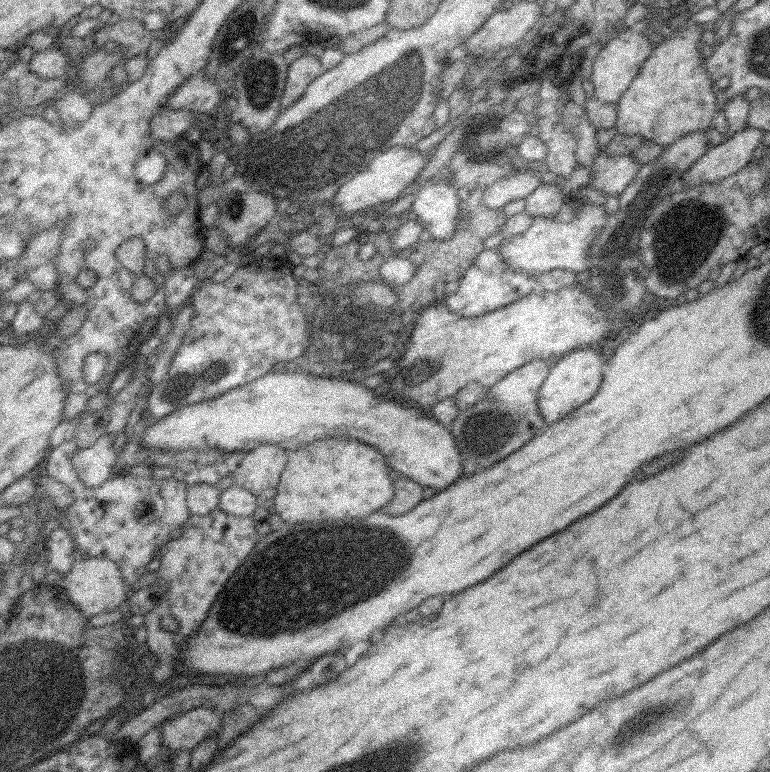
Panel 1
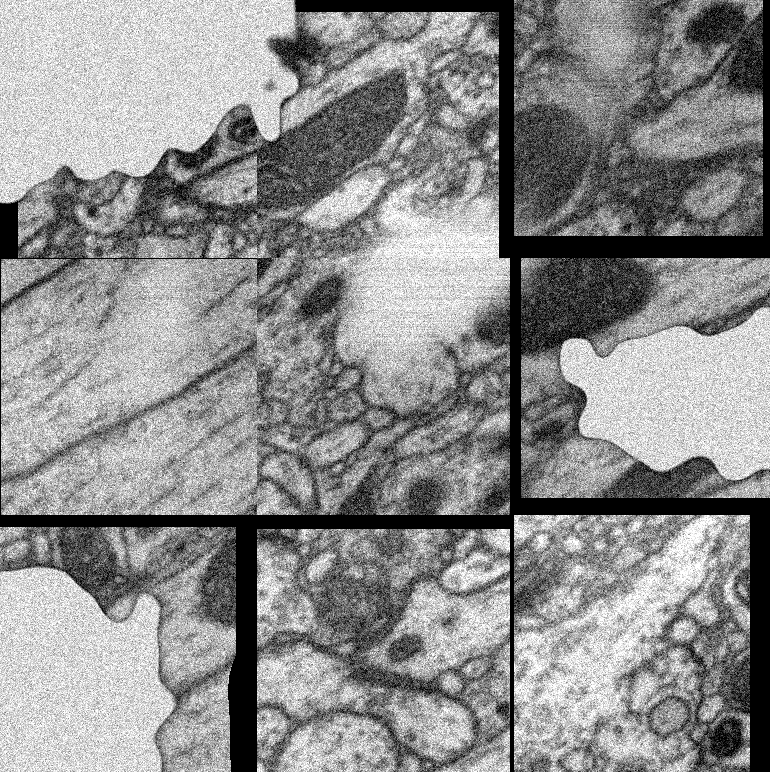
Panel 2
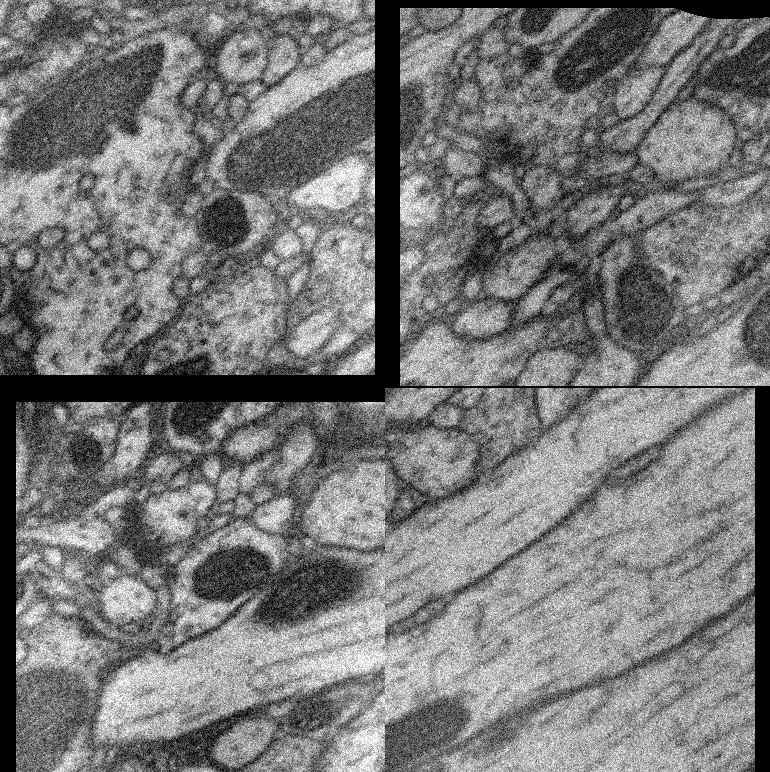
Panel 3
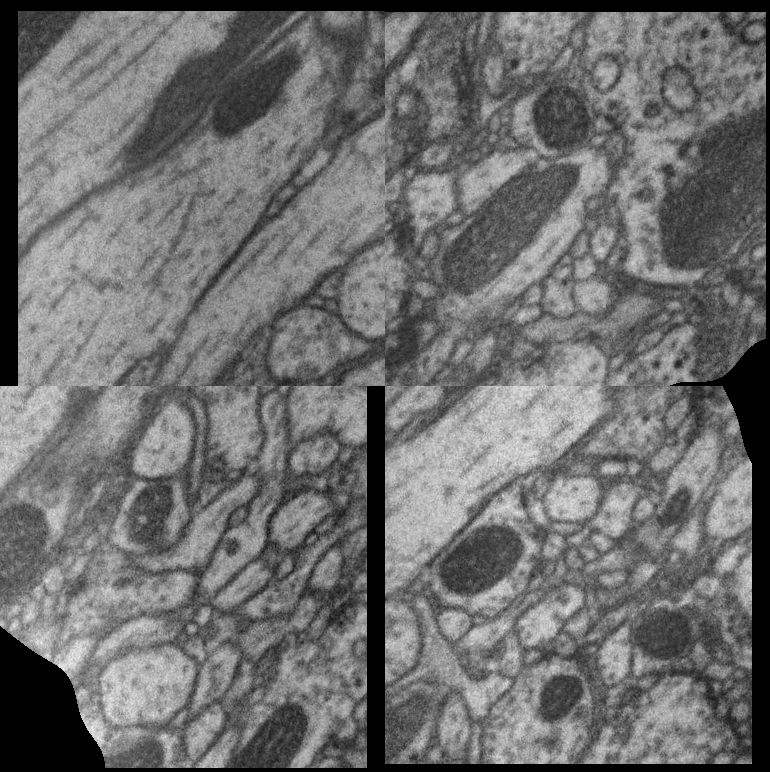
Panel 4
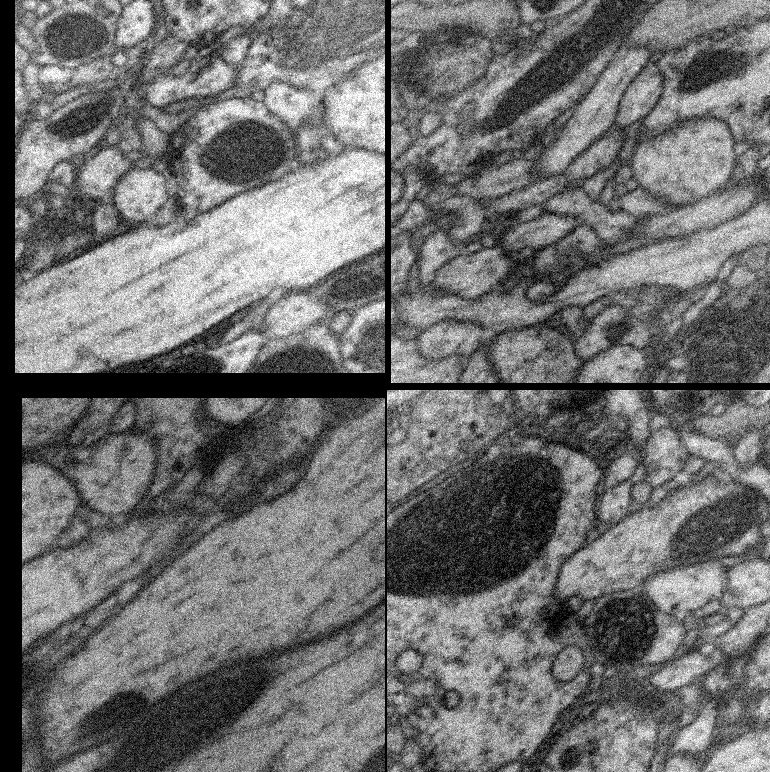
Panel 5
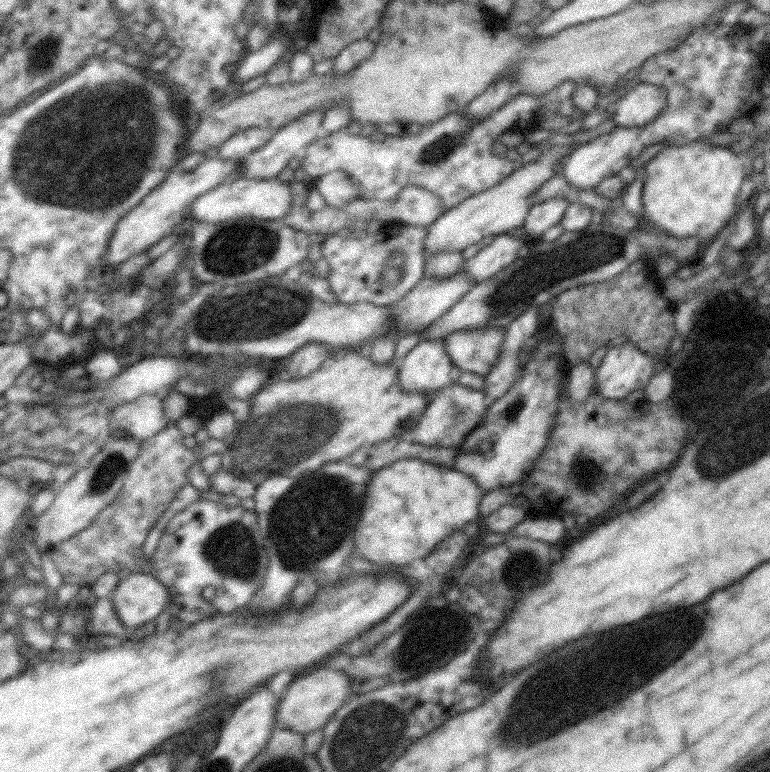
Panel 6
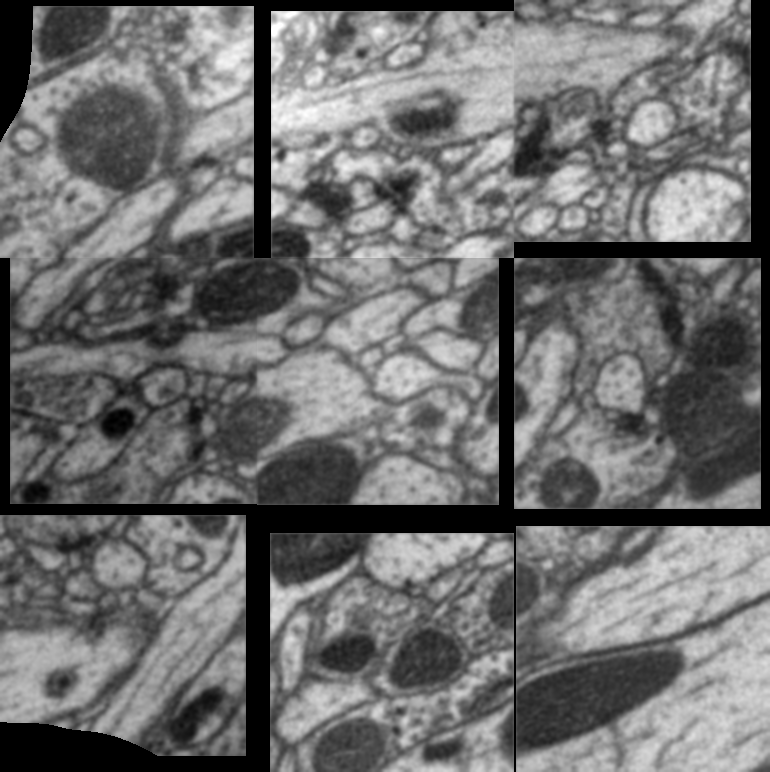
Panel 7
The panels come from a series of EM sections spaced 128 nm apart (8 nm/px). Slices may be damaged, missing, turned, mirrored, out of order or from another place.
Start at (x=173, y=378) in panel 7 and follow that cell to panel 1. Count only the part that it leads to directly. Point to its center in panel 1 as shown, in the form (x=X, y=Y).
(x=96, y=466)

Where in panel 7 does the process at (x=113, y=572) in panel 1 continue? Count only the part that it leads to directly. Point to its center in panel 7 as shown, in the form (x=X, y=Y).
(x=117, y=564)

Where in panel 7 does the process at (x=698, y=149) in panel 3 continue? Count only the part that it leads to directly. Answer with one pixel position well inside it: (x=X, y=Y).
(x=692, y=214)

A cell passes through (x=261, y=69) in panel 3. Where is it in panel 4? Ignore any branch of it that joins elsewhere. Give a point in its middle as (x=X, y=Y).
(x=593, y=295)

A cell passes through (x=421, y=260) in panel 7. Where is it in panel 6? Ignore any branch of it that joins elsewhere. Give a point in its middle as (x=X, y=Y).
(x=492, y=213)

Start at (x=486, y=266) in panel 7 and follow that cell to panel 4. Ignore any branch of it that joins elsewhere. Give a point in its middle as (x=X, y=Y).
(x=250, y=579)

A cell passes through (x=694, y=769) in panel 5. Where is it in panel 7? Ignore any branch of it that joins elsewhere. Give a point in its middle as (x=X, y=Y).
(x=310, y=329)

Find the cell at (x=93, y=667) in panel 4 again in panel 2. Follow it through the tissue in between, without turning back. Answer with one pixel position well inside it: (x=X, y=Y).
(x=491, y=425)

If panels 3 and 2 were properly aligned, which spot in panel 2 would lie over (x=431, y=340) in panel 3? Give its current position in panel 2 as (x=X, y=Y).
(x=412, y=603)

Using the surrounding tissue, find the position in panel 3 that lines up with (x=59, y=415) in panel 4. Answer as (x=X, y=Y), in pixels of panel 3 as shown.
(x=675, y=434)

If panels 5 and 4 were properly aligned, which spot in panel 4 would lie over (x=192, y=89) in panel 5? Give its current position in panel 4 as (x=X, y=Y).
(x=541, y=611)

